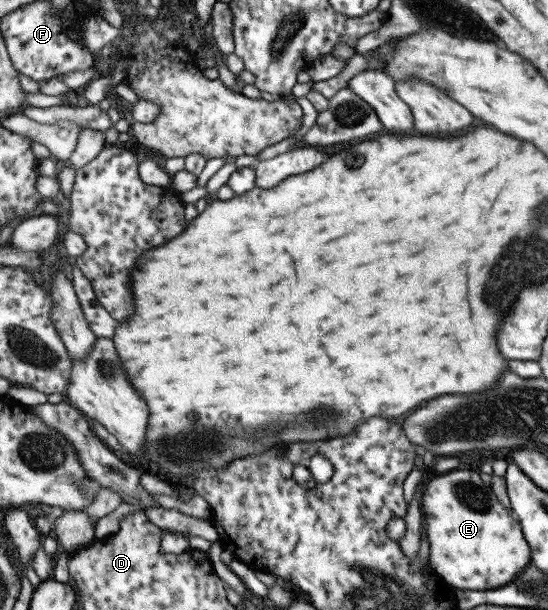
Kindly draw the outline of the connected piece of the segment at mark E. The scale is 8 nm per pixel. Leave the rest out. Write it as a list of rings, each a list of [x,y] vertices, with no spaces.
[[[452,470],[439,474],[427,483],[422,491],[422,512],[426,521],[426,538],[430,544],[430,566],[450,586],[464,590],[492,590],[514,580],[518,572],[528,566],[531,548],[521,524],[514,514],[502,506],[491,485],[487,485],[480,473],[473,470]]]

